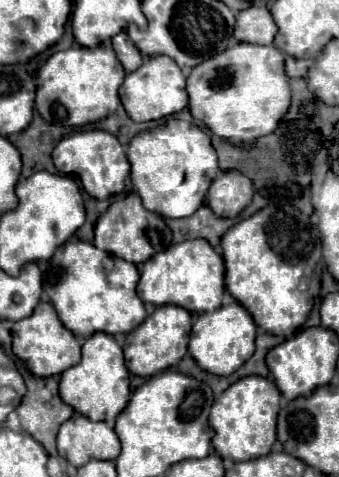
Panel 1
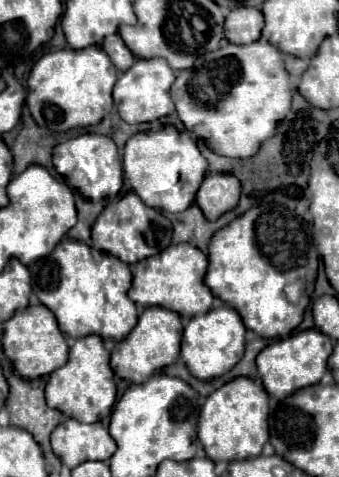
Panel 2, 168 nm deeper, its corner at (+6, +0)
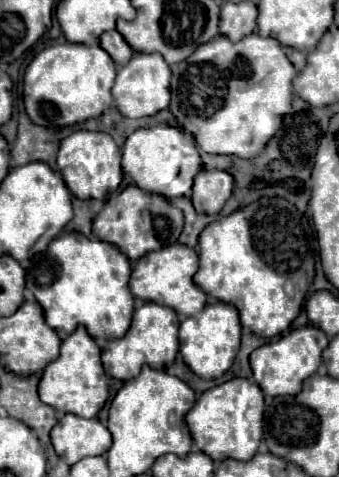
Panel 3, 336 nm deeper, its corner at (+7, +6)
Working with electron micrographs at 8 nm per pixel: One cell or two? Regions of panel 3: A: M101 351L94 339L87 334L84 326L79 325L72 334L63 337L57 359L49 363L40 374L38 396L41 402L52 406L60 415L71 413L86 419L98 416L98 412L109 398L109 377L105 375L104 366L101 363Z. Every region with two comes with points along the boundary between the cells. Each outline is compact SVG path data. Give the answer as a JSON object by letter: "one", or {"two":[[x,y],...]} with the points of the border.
{"A":"one"}

